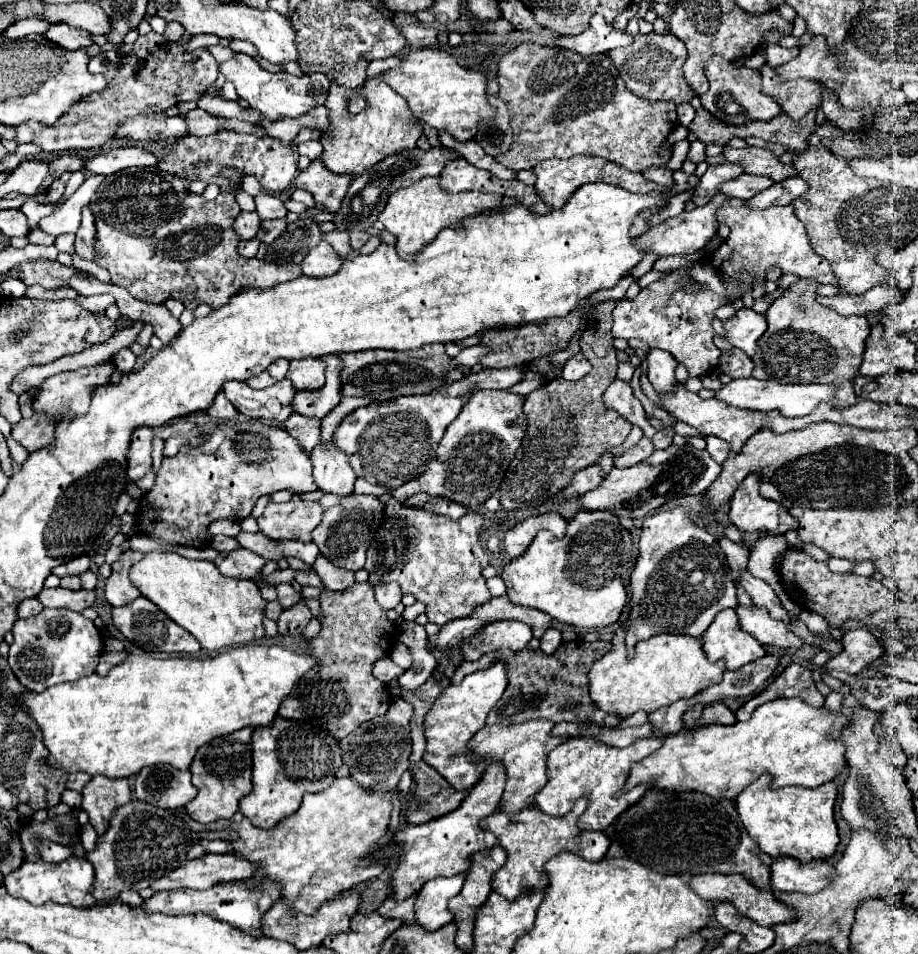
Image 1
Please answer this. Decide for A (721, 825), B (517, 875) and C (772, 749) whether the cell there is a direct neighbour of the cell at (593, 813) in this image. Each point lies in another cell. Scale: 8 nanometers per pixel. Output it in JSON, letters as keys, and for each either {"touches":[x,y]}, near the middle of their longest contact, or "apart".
{"A":{"touches":[629,806]},"B":{"touches":[568,811]},"C":{"touches":[637,762]}}

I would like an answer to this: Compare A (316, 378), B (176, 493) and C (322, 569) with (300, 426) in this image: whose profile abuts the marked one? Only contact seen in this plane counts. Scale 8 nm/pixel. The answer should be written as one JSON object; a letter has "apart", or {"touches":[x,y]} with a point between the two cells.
{"A":"apart","B":{"touches":[296,439]},"C":"apart"}

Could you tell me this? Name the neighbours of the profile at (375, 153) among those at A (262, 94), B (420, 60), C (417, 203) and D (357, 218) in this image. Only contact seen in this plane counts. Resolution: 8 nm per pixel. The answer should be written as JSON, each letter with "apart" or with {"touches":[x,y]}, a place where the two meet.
{"A":{"touches":[328,92]},"B":{"touches":[404,98]},"C":"apart","D":{"touches":[383,158]}}

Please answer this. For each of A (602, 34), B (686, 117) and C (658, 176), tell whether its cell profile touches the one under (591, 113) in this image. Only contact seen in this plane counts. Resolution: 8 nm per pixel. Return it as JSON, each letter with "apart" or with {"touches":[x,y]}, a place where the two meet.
{"A":{"touches":[580,53]},"B":{"touches":[676,114]},"C":{"touches":[653,165]}}

